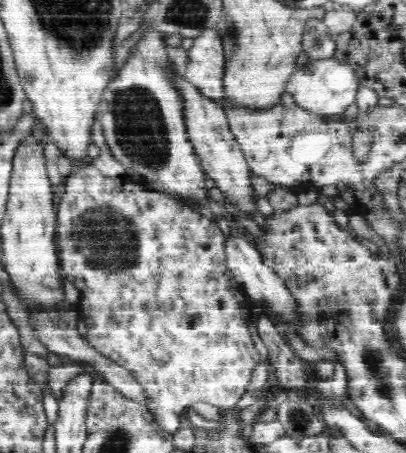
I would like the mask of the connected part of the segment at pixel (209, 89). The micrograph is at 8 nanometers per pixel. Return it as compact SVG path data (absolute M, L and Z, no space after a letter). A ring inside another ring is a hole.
M207 28L194 38L194 46L187 52L187 66L182 74L187 83L194 84L203 96L220 102L224 98L225 63L222 37L216 28Z

